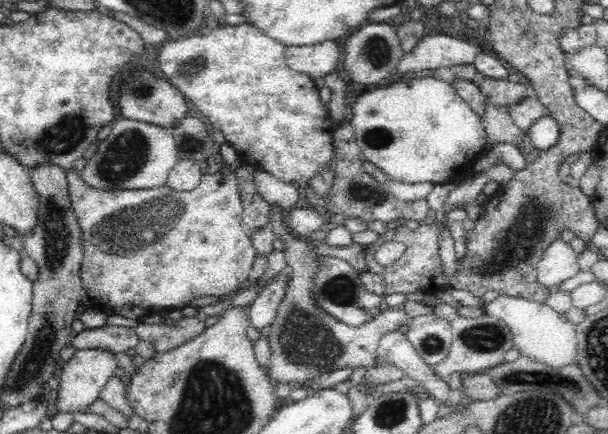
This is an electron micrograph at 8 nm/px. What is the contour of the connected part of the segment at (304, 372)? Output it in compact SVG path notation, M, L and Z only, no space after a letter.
M270 204L270 219L268 225L276 238L283 242L285 262L287 269L291 270L290 279L285 287L285 296L277 308L275 320L270 324L267 332L267 342L271 349L270 361L267 366L268 374L274 383L289 384L294 387L307 380L317 378L325 372L339 370L348 366L352 370L357 368L375 368L381 362L377 361L381 337L384 334L398 331L403 324L407 324L409 317L404 310L398 308L382 307L373 315L370 322L353 328L340 320L335 319L331 313L317 307L311 288L313 276L320 264L313 247L313 242L293 234L287 227L283 207Z

